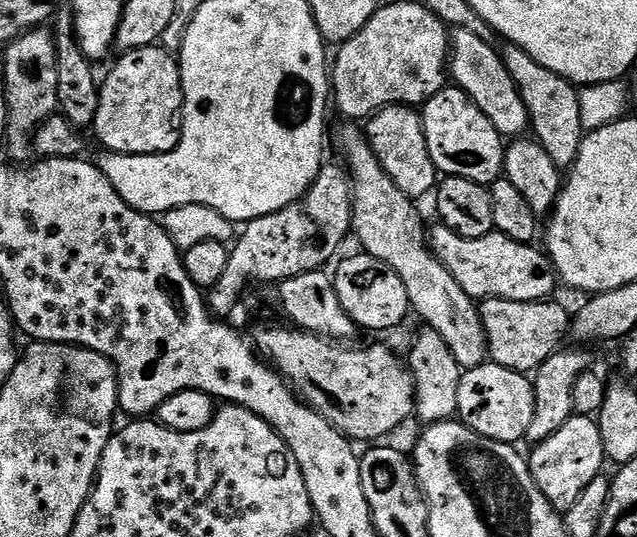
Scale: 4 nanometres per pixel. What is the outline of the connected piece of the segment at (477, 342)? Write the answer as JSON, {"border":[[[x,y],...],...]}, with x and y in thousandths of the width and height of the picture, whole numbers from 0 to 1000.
{"border":[[[543,222],[538,233],[523,235],[521,270],[531,276],[535,298],[549,318],[549,335],[556,339],[556,376],[553,378],[554,439],[571,469],[581,479],[597,482],[597,490],[609,490],[622,512],[634,527],[634,542],[641,542],[645,577],[662,596],[670,613],[684,616],[697,639],[703,639],[703,654],[716,667],[725,689],[746,687],[765,678],[763,626],[760,601],[746,555],[738,553],[710,520],[703,497],[684,482],[675,466],[672,426],[662,421],[662,404],[656,399],[651,376],[597,311],[597,296],[584,281],[581,264],[570,242],[557,227]]]}

